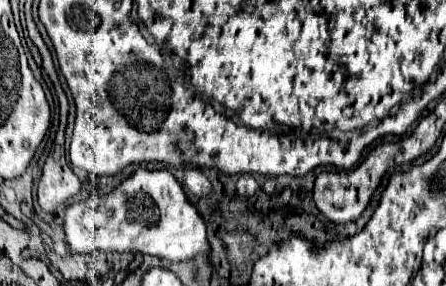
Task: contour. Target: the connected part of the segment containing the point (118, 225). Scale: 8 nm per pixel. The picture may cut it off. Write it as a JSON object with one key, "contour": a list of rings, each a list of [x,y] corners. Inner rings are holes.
{"contour":[[[138,168],[130,178],[122,180],[116,190],[108,194],[92,192],[84,200],[76,200],[64,208],[64,234],[66,244],[74,252],[136,252],[156,256],[164,262],[182,262],[202,256],[204,262],[210,260],[210,246],[206,242],[206,226],[198,210],[186,198],[180,182],[166,170],[146,170]]]}

